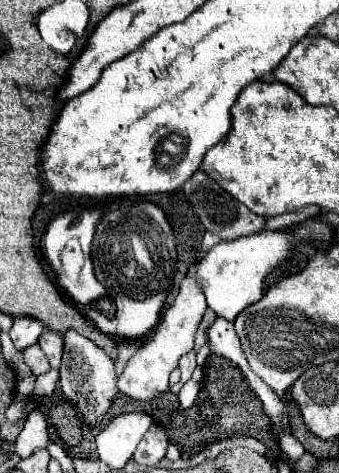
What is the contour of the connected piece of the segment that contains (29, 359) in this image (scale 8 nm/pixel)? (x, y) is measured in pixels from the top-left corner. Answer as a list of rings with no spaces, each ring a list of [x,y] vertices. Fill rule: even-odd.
[[[38,344],[26,348],[26,350],[22,352],[22,356],[24,356],[24,364],[32,370],[32,374],[40,376],[40,374],[44,374],[44,372],[50,370],[50,364],[48,364],[48,360],[46,360],[46,356],[44,356],[44,352],[40,350]]]

